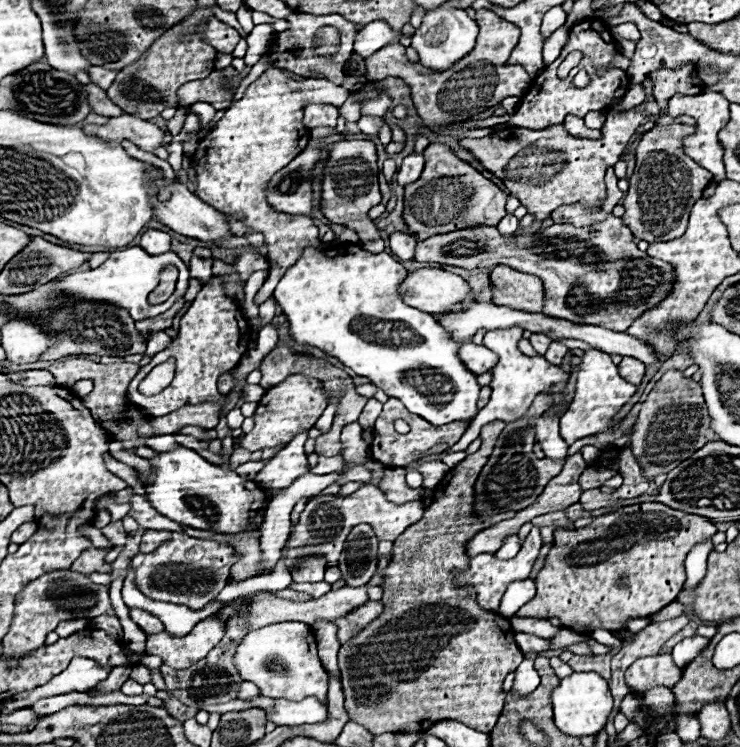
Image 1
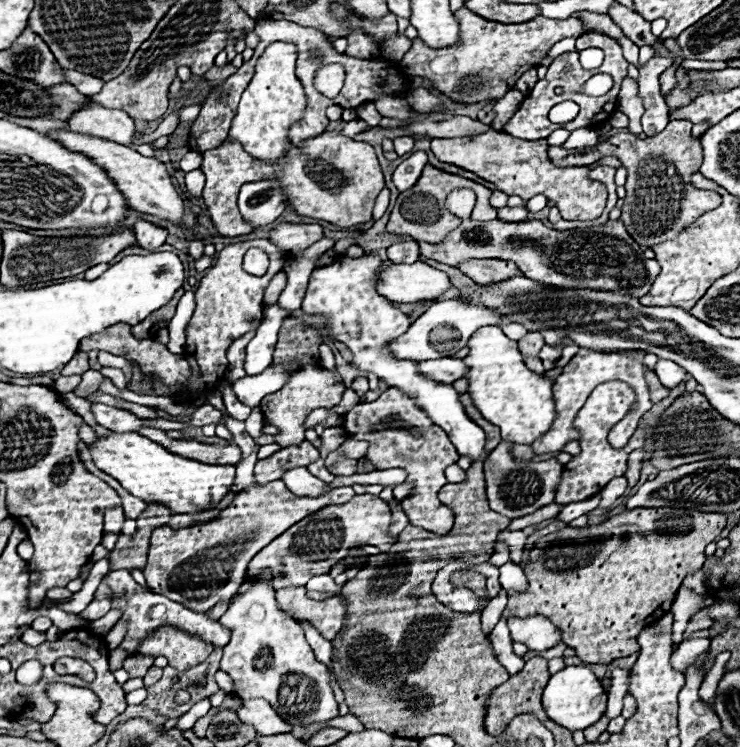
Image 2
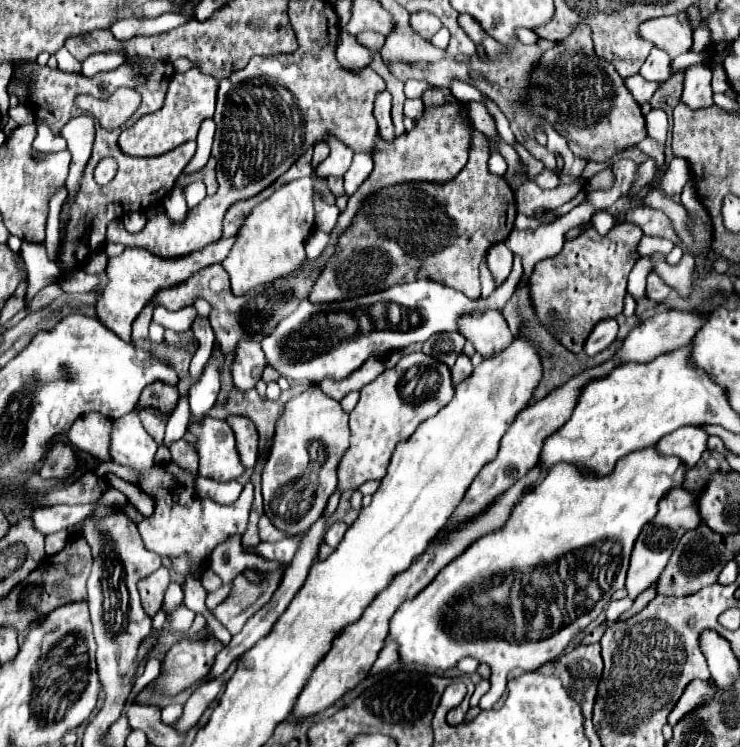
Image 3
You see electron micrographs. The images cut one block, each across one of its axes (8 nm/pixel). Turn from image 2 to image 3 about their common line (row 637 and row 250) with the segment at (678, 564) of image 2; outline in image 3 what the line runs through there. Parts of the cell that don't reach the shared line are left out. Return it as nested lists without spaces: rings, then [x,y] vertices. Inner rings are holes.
[[[632,222],[616,224],[606,236],[600,236],[594,228],[588,228],[586,232],[582,232],[574,240],[568,240],[560,254],[556,254],[554,258],[542,260],[534,268],[534,272],[530,276],[530,302],[532,302],[532,308],[534,308],[540,324],[562,346],[566,346],[570,352],[582,352],[588,334],[592,332],[592,328],[600,320],[616,318],[616,316],[622,314],[622,304],[624,304],[624,298],[626,298],[628,274],[634,268],[634,264],[640,260],[640,254],[638,254],[640,238],[642,238],[642,232]]]

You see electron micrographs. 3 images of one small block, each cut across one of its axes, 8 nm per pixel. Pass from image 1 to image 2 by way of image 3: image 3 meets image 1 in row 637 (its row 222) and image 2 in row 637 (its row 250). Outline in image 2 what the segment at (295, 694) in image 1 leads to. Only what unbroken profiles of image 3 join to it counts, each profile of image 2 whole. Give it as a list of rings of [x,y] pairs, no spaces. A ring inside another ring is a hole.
[[[264,570],[260,576],[256,576],[256,580],[252,580],[252,588],[246,594],[238,596],[232,602],[232,606],[226,610],[226,614],[222,616],[220,622],[222,622],[222,626],[228,626],[228,630],[230,630],[230,642],[224,648],[226,652],[224,652],[224,660],[220,664],[220,670],[228,672],[232,676],[234,694],[238,698],[242,698],[242,700],[264,698],[272,704],[272,708],[276,712],[282,712],[282,706],[278,704],[278,690],[284,684],[284,678],[288,674],[308,676],[316,684],[318,702],[312,706],[310,712],[306,712],[302,716],[286,714],[286,710],[282,716],[286,720],[290,720],[292,724],[302,724],[302,726],[310,726],[312,722],[328,722],[338,716],[338,702],[334,700],[334,692],[330,688],[328,666],[314,658],[300,624],[276,608],[274,588],[270,586],[270,580],[272,580],[270,572]],[[264,648],[268,648],[272,652],[272,662],[268,668],[256,670],[254,660],[262,654]]]

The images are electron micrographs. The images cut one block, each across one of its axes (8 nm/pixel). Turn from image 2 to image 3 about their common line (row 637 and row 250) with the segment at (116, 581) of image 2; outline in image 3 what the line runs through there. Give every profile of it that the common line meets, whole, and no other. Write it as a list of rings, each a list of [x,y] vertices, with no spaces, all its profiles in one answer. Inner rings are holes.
[[[236,236],[220,238],[214,244],[208,244],[206,248],[202,248],[198,252],[190,252],[188,256],[180,256],[180,258],[160,258],[152,252],[146,252],[144,248],[126,248],[120,256],[108,258],[108,266],[106,266],[108,284],[98,294],[98,302],[96,302],[96,314],[98,314],[100,322],[106,328],[110,328],[114,334],[118,334],[124,342],[130,342],[132,322],[136,320],[136,316],[148,304],[150,296],[156,290],[180,284],[180,282],[188,280],[188,276],[192,276],[200,268],[222,262],[228,256],[234,242],[236,242]]]

